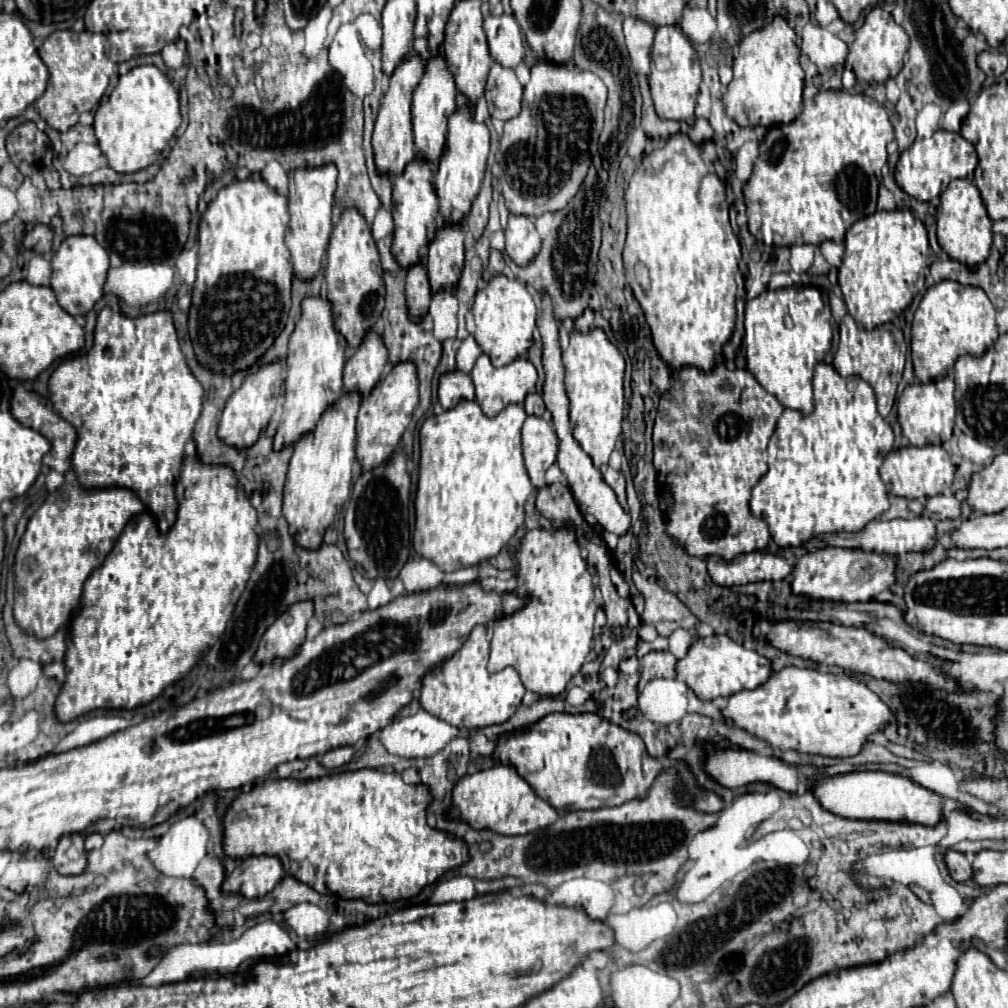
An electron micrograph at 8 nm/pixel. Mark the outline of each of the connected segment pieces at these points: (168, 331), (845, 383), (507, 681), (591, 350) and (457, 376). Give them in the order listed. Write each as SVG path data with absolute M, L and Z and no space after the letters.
M105 307L97 317L91 359L89 353L85 353L71 361L63 361L49 377L49 399L53 411L77 429L71 463L81 487L125 487L133 491L155 517L159 533L167 533L177 517L175 481L181 473L183 449L201 415L203 399L203 387L193 377L181 355L171 315L157 311L153 315L129 319Z
M819 363L815 367L815 377L813 377L813 391L815 394L814 409L811 415L803 417L799 411L793 411L793 409L785 409L781 419L777 421L777 429L769 441L767 448L767 460L768 471L767 477L763 475L761 481L753 487L753 493L751 493L751 513L755 517L761 517L767 525L769 525L769 531L771 531L771 537L773 541L779 545L779 547L801 547L805 545L807 541L819 537L819 535L825 535L825 533L839 533L839 531L847 531L847 533L857 533L861 531L869 521L873 521L877 515L885 513L889 509L889 499L887 499L887 489L879 477L879 467L885 459L885 455L893 449L893 431L891 427L885 423L883 417L879 417L877 413L877 405L875 405L875 393L871 389L871 385L859 377L841 377L831 365L827 363Z
M477 625L469 639L463 643L463 647L447 659L443 665L429 671L423 679L421 689L421 707L447 721L453 727L459 729L481 729L495 723L505 723L519 707L525 693L525 687L519 679L519 673L511 667L489 673L487 671L487 659L489 659L489 641L487 641L487 629L483 625Z
M593 329L589 333L571 333L569 347L563 351L563 365L573 437L591 457L593 465L601 469L609 463L609 455L615 447L615 441L621 435L621 419L625 411L625 359L617 351L617 347L609 343L607 335L601 329Z
M453 371L453 373L447 373L441 377L439 403L443 409L455 407L463 399L473 401L473 397L475 397L475 389L473 389L473 381L469 375L465 375L461 371Z

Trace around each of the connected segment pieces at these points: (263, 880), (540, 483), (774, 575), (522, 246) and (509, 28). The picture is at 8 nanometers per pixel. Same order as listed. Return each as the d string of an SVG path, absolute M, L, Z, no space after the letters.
M251 855L245 857L233 873L229 873L229 881L225 881L225 891L241 893L247 899L261 899L281 881L285 875L283 863L279 857L271 855Z
M527 417L521 429L521 443L531 483L535 487L545 487L545 471L555 463L559 447L553 425L541 417Z
M747 553L731 561L711 555L707 569L717 585L743 585L751 581L781 581L791 575L793 565L777 553Z
M509 215L509 223L505 227L505 243L507 243L505 249L507 255L519 267L529 265L541 249L541 237L535 231L535 225L529 217Z
M491 15L485 19L483 29L487 33L491 59L503 67L515 69L525 55L521 27L517 25L515 17L513 15L501 15L501 17Z

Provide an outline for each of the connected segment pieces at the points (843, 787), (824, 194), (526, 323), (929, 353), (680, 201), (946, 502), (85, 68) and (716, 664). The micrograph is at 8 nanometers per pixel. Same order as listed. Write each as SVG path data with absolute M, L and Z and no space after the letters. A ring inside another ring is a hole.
M875 771L843 773L835 777L817 779L817 785L813 783L813 789L817 799L827 811L849 819L885 819L885 821L909 821L909 823L921 823L921 825L935 825L939 823L939 819L945 817L943 813L945 797L901 775L875 773Z
M819 91L811 101L805 101L803 111L795 121L771 127L759 145L759 159L755 161L753 175L743 187L749 233L762 243L774 247L805 243L821 245L823 241L843 243L847 229L877 209L881 169L887 163L885 147L893 139L893 125L885 107L863 95Z
M503 275L493 277L483 291L477 291L471 313L475 317L475 341L481 351L491 357L493 365L509 365L515 359L527 355L529 347L533 345L537 305L521 281L509 281Z
M941 281L927 289L915 311L911 335L911 359L915 377L921 383L937 381L947 375L949 369L953 369L955 359L961 355L981 357L999 337L995 309L985 291L957 281Z
M673 135L663 149L655 149L633 173L625 191L627 205L627 243L623 249L625 275L651 327L653 345L671 369L697 367L711 371L715 353L731 339L735 329L735 275L741 259L739 239L729 225L725 205L725 185L701 159L701 149L687 135ZM643 263L649 271L651 287L645 291L635 281L635 265Z
M937 495L929 497L925 511L929 517L937 521L947 521L947 519L959 519L961 517L961 503L953 495Z
M55 31L51 33L43 45L39 47L39 57L49 69L49 85L43 97L35 103L35 111L45 119L55 131L67 131L71 129L83 111L91 111L97 107L101 95L105 93L110 82L93 53L91 53L91 33L75 33L75 31Z
M713 635L695 641L687 657L677 663L677 679L685 681L701 701L713 701L717 697L731 697L741 689L755 689L763 685L773 673L771 661L757 651L745 649L743 645L729 639L727 635Z

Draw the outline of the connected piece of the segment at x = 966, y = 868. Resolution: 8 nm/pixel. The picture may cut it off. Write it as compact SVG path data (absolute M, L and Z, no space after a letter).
M947 851L945 853L945 863L947 863L947 869L949 869L949 873L955 881L963 883L963 881L973 879L973 867L971 867L969 859L963 853Z

